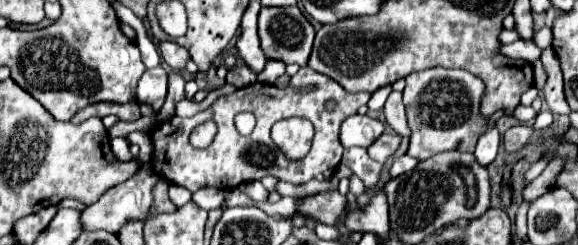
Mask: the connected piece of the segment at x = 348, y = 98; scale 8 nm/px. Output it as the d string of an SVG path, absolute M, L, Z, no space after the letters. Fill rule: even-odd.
M302 67L292 77L292 83L286 89L278 89L278 87L266 85L266 83L254 83L254 85L242 87L230 95L218 97L208 109L204 109L192 117L174 115L168 121L158 123L150 135L152 147L154 147L150 163L152 163L152 169L156 175L160 175L162 179L166 179L170 183L182 185L192 193L202 187L236 189L238 185L242 185L242 181L256 181L256 179L262 179L264 175L272 175L280 181L298 183L298 185L308 183L312 179L326 181L334 175L334 171L342 159L342 151L344 151L344 147L340 145L340 139L338 139L340 123L348 115L354 115L358 111L358 107L366 105L368 99L370 99L370 93L350 93L344 87L336 85L336 81L332 81L330 77L324 77L322 73L316 73L314 69ZM308 85L312 87L312 91L300 91ZM328 101L336 103L336 107L332 111L326 109ZM240 111L254 113L254 117L256 117L256 127L248 137L242 137L234 125L234 117ZM288 117L306 117L312 121L312 125L316 129L312 149L300 161L288 161L284 157L284 153L270 139L272 125L276 121L288 119ZM208 119L214 119L218 125L216 139L212 141L210 147L196 149L190 145L188 135L196 125L200 125Z

